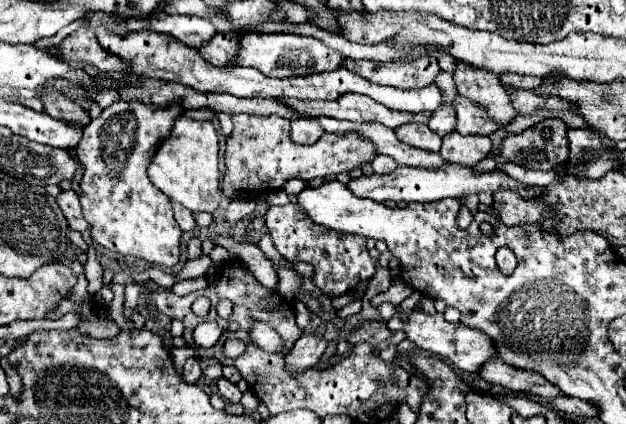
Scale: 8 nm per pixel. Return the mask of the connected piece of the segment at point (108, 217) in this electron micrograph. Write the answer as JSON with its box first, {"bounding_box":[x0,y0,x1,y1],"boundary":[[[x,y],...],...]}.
{"bounding_box":[78,101,182,267],"boundary":[[[116,101],[84,127],[82,141],[78,143],[78,157],[84,165],[80,203],[84,219],[92,227],[92,241],[100,247],[164,267],[178,263],[182,229],[174,221],[170,199],[152,185],[146,167],[154,147],[160,139],[168,137],[172,121],[180,113],[180,105],[156,107],[138,101]]]}

